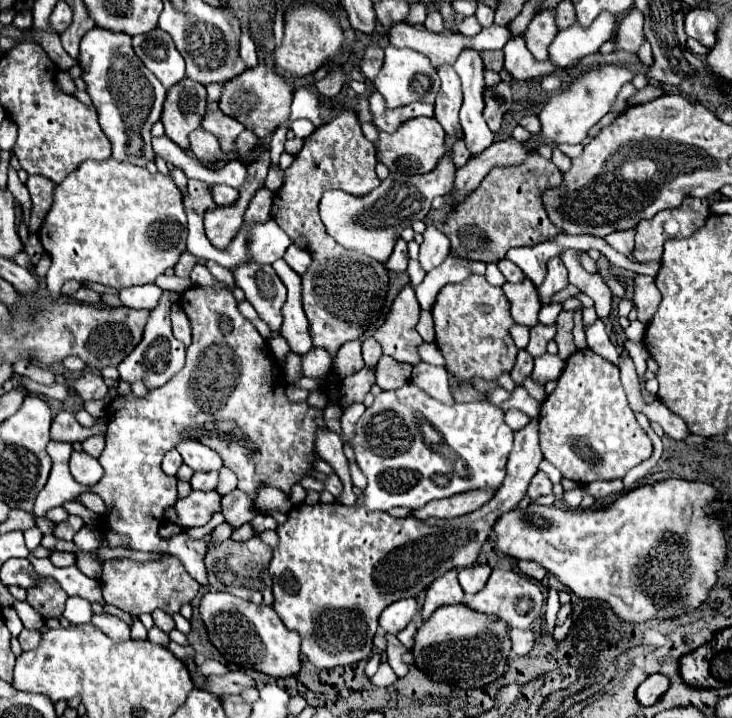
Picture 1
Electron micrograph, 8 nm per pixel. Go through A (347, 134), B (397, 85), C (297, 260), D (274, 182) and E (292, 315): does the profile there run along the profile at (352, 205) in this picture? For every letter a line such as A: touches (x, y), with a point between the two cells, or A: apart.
A: touches (331, 235)
B: apart
C: apart
D: apart
E: apart

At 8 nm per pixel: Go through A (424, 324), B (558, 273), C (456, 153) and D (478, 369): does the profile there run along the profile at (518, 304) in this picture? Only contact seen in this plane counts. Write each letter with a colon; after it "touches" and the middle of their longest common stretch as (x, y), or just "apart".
A: apart
B: touches (539, 297)
C: apart
D: touches (509, 303)

